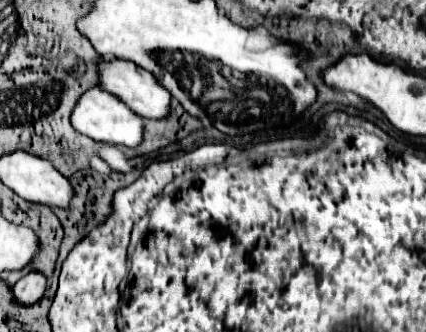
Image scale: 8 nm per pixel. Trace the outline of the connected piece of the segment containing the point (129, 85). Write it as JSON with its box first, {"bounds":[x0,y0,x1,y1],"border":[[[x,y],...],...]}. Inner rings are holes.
{"bounds":[97,57,171,119],"border":[[[101,57],[97,61],[97,75],[99,75],[99,87],[103,91],[109,91],[111,95],[115,95],[117,99],[121,99],[133,113],[137,113],[141,117],[149,117],[149,119],[163,119],[169,115],[171,95],[157,83],[157,79],[153,75],[149,75],[149,71],[133,65],[131,61]]]}

